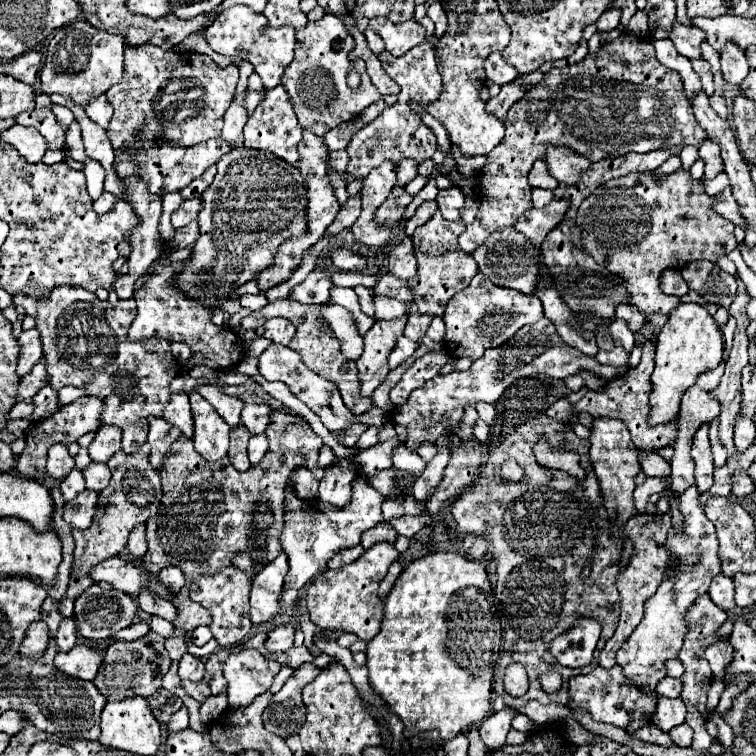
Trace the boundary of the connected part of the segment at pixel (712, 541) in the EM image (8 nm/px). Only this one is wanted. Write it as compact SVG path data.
M688 488L680 498L680 512L684 514L684 532L678 534L674 528L668 534L668 548L680 558L676 574L666 578L658 592L644 604L644 618L632 632L632 636L622 644L616 656L616 664L622 668L624 676L636 684L646 694L654 694L656 684L666 678L666 660L676 658L682 648L682 638L688 632L684 614L688 606L702 594L708 592L712 576L720 572L718 560L718 538L714 524L704 516L704 508L698 502L698 488Z

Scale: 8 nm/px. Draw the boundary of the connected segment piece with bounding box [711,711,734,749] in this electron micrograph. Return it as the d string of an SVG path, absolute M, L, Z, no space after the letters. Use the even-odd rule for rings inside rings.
M713 711L711 719L717 724L719 741L725 748L731 749L734 741L734 734L730 726L726 724L718 712Z

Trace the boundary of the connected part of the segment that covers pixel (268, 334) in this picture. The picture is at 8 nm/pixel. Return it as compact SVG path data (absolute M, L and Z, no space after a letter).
M270 318L264 324L264 338L272 340L274 344L288 346L294 334L296 334L296 326L292 322L288 322L286 318Z

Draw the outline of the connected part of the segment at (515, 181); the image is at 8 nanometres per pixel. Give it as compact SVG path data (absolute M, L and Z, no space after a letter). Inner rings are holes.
M622 32L610 42L602 42L596 54L588 54L578 64L552 68L550 72L546 72L544 78L508 110L504 128L504 140L486 156L486 164L478 174L480 210L476 214L476 220L468 224L466 230L458 236L460 248L468 254L472 254L474 248L480 246L494 230L512 226L522 216L522 212L532 208L528 173L532 164L542 158L546 148L550 146L570 146L578 154L596 162L604 158L624 156L628 152L644 154L668 146L700 146L704 140L708 140L704 128L696 124L692 106L684 94L680 74L656 60L656 50L648 36L636 36L632 32Z

